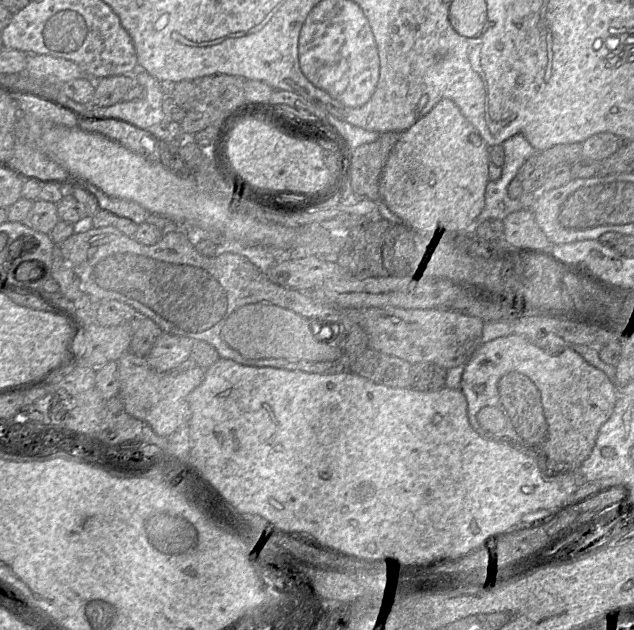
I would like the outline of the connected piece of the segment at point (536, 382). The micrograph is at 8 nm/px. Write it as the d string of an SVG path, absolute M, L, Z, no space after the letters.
M514 333L482 344L464 367L467 372L463 393L473 428L487 439L530 453L548 472L578 470L590 456L600 428L611 417L617 401L617 387L607 374L590 365L571 347L551 353Z

